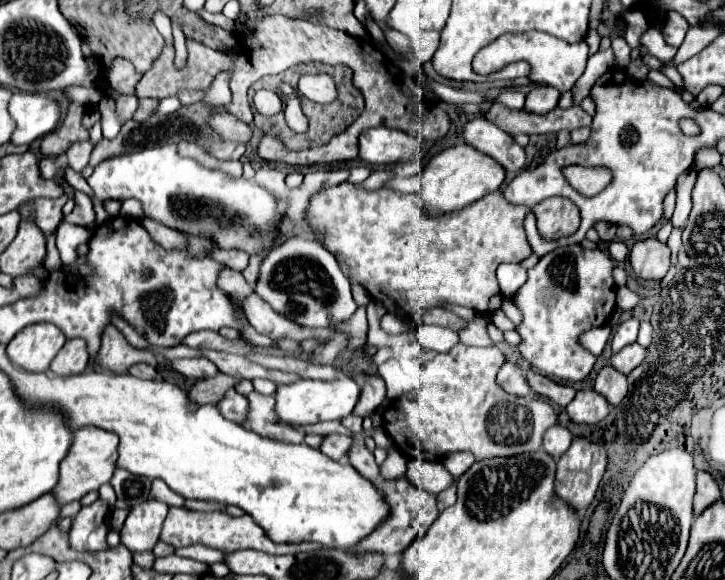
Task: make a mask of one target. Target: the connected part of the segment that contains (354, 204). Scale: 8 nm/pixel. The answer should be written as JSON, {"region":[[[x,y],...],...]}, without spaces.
{"region":[[[343,182],[313,196],[307,214],[311,226],[327,232],[327,238],[323,240],[325,248],[341,256],[341,260],[349,266],[351,278],[359,282],[373,300],[381,302],[387,312],[405,318],[413,332],[427,308],[443,306],[445,302],[473,308],[477,312],[493,312],[501,306],[499,284],[495,278],[497,266],[501,262],[521,262],[531,254],[523,230],[525,212],[527,208],[509,204],[497,190],[471,204],[471,210],[467,208],[465,212],[455,212],[453,216],[441,216],[441,220],[429,220],[429,216],[421,212],[421,204],[417,204],[417,194],[397,194],[385,188],[365,192],[357,190],[355,184]]]}

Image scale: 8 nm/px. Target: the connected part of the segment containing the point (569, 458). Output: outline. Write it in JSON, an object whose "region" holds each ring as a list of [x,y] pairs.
{"region":[[[575,438],[569,450],[557,462],[557,480],[555,480],[557,496],[569,502],[577,512],[583,512],[593,502],[599,482],[605,474],[605,468],[607,468],[607,450],[601,444],[591,442],[589,438]]]}

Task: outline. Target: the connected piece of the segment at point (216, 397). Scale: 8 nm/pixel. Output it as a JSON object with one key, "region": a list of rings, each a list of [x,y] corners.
{"region":[[[217,374],[213,378],[207,380],[199,380],[191,390],[189,396],[193,396],[193,400],[201,402],[201,404],[217,404],[227,390],[235,388],[241,382],[241,378],[235,376],[225,376],[225,374]]]}

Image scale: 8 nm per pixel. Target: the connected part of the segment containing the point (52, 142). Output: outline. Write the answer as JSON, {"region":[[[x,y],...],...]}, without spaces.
{"region":[[[71,104],[69,106],[67,116],[61,122],[61,126],[41,140],[43,156],[51,156],[51,158],[61,156],[61,154],[67,152],[67,148],[71,144],[89,140],[89,132],[85,128],[81,128],[83,112],[85,112],[85,106],[81,106],[81,104]]]}

